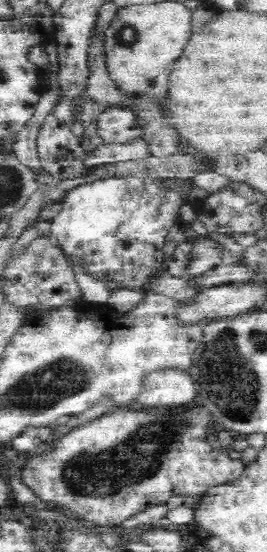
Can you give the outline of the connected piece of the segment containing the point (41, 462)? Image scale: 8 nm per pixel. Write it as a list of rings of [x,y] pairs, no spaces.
[[[189,403],[174,406],[173,408],[145,408],[137,405],[133,407],[118,406],[110,412],[100,415],[93,421],[84,422],[54,443],[54,446],[48,452],[31,458],[21,470],[23,483],[27,485],[26,487],[30,487],[36,496],[48,502],[50,507],[62,505],[64,508],[68,508],[73,513],[78,514],[80,518],[94,523],[94,525],[101,525],[107,529],[116,531],[120,527],[120,523],[124,523],[126,519],[130,519],[130,517],[134,517],[134,515],[138,515],[142,511],[148,511],[152,507],[164,505],[174,495],[204,497],[208,493],[208,490],[211,490],[213,487],[232,483],[243,474],[246,467],[244,463],[231,459],[228,451],[219,452],[218,449],[213,449],[212,445],[208,443],[208,435],[212,434],[212,431],[210,431],[212,417],[213,415],[210,413],[210,410],[204,404],[191,405]]]

